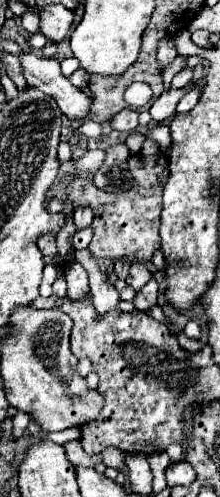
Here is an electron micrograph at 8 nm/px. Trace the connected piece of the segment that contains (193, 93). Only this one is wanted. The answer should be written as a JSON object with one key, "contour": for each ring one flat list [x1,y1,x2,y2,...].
{"contour":[[192,86,191,89,183,95,183,99,179,101,179,105,177,105,177,113,187,113,187,111,191,111,200,98,201,90]]}

